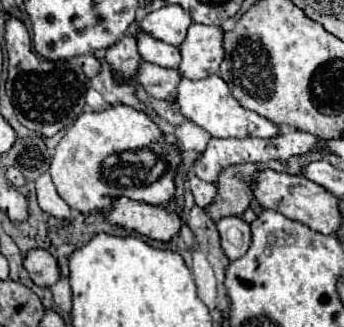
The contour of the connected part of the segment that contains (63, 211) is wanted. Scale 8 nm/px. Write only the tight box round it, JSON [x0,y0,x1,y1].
[37,172,71,218]

